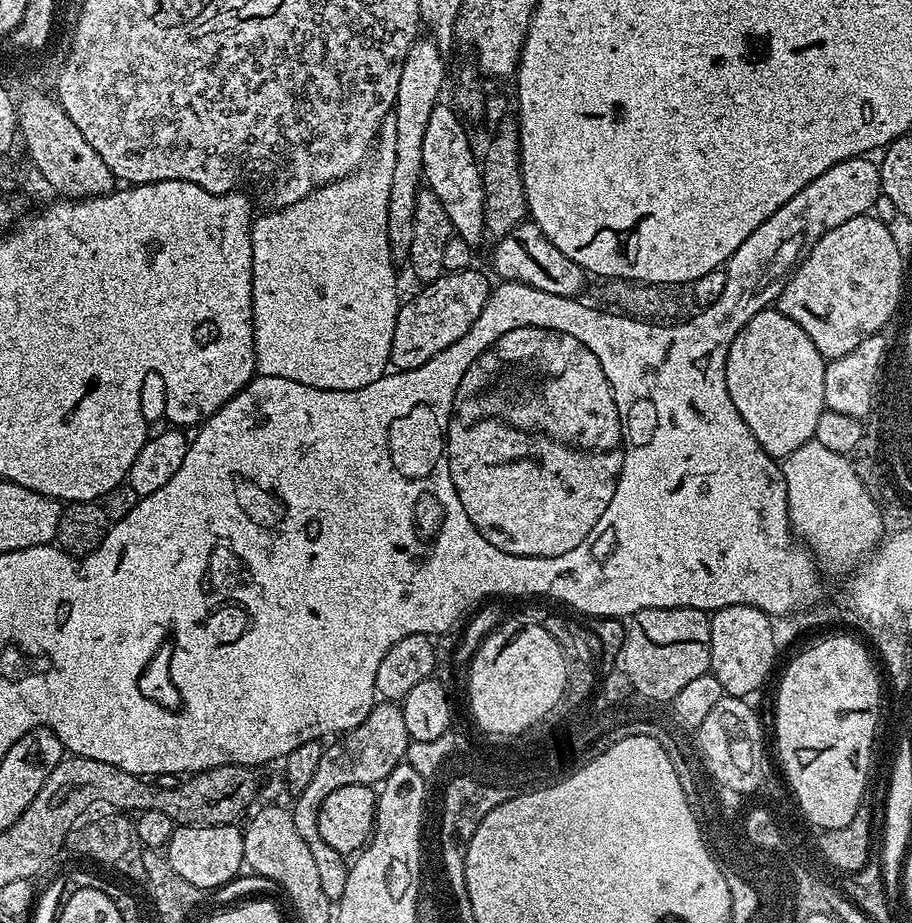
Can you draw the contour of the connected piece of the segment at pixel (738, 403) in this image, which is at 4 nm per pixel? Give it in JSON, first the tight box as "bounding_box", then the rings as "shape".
{"bounding_box":[726,307,825,458],"shape":[[[775,307],[765,308],[763,312],[754,314],[754,318],[750,318],[750,322],[746,322],[746,326],[742,326],[742,330],[734,338],[734,342],[730,342],[730,350],[726,354],[726,390],[730,390],[730,402],[734,402],[734,410],[738,410],[738,414],[742,414],[742,422],[746,422],[746,426],[750,426],[750,434],[754,434],[754,438],[758,438],[758,446],[762,446],[762,450],[766,450],[766,454],[770,454],[773,458],[789,456],[794,454],[794,450],[798,450],[798,446],[808,443],[815,437],[818,418],[823,413],[821,381],[824,378],[825,363],[824,356],[816,349],[814,342],[810,342],[806,330],[802,330],[802,326],[795,324],[789,316],[782,314]]]}

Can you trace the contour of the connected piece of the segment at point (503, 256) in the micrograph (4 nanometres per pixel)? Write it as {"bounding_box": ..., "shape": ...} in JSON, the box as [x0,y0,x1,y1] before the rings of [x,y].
{"bounding_box":[492,224,586,298],"shape":[[[519,224],[510,234],[495,241],[494,247],[496,249],[492,252],[492,268],[500,275],[501,281],[517,280],[520,284],[546,290],[546,294],[573,298],[581,295],[586,279],[584,268],[578,266],[578,262],[566,258],[566,254],[562,254],[562,250],[558,250],[558,246],[554,246],[554,242],[550,242],[550,238],[546,238],[536,224]]]}

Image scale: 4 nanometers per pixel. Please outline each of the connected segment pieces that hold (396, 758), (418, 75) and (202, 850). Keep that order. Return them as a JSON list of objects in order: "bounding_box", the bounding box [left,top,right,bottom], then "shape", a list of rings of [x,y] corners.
[{"bounding_box":[290,702,409,902],"shape":[[[396,702],[377,703],[357,728],[343,733],[325,747],[322,758],[318,761],[318,770],[314,770],[314,778],[310,778],[306,790],[295,797],[296,805],[291,805],[290,808],[294,826],[298,826],[298,834],[302,834],[306,846],[310,846],[310,854],[322,882],[322,891],[328,900],[338,902],[342,898],[350,864],[338,850],[330,850],[330,845],[323,840],[318,830],[318,810],[322,810],[322,802],[326,802],[326,797],[334,794],[338,786],[379,785],[399,764],[405,763],[409,743],[403,707]]]},{"bounding_box":[388,38,450,262],"shape":[[[417,38],[402,62],[402,78],[398,78],[398,94],[394,109],[396,126],[396,161],[394,162],[394,182],[390,182],[388,199],[388,237],[392,247],[393,261],[400,262],[407,257],[410,242],[414,242],[414,204],[422,187],[424,167],[422,166],[422,137],[426,134],[426,124],[430,114],[441,99],[444,79],[450,72],[444,69],[446,56],[439,52],[431,38]]]},{"bounding_box":[166,824,244,890],"shape":[[[236,824],[177,826],[166,849],[166,857],[174,874],[203,890],[215,890],[241,875],[244,863],[244,833]]]}]

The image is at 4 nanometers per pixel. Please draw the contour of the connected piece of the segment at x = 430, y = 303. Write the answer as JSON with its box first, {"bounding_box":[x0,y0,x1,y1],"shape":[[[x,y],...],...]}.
{"bounding_box":[391,267,490,370],"shape":[[[475,267],[461,272],[445,272],[438,279],[425,283],[417,296],[403,301],[394,322],[391,367],[396,370],[417,368],[426,363],[434,354],[454,346],[472,329],[478,314],[488,301],[490,283]]]}

